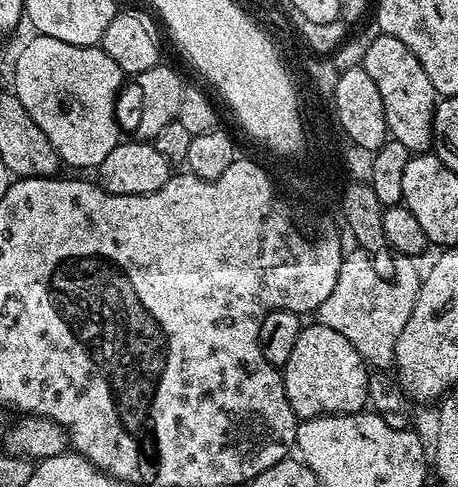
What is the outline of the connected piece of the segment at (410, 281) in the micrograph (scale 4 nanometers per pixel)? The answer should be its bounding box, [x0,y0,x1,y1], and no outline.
[317,247,421,366]

